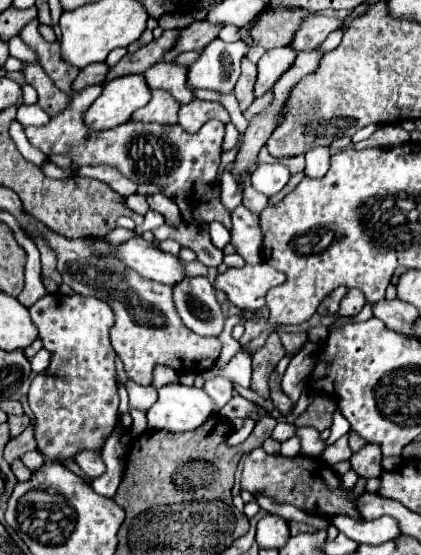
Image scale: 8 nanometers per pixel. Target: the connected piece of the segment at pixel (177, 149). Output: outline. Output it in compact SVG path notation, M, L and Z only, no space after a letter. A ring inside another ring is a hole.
M30 21L20 37L26 45L30 45L38 57L40 65L46 75L54 81L58 89L72 97L72 105L52 117L52 121L44 127L26 127L28 141L46 155L68 155L76 165L110 165L116 167L126 179L134 181L136 185L156 179L156 185L162 185L163 194L167 195L180 207L182 221L188 225L202 227L212 221L220 221L228 231L232 229L230 213L220 203L220 189L218 189L218 167L220 167L220 145L224 139L224 123L222 121L208 121L202 125L198 133L188 133L180 125L158 125L158 123L138 123L126 121L120 127L106 129L106 131L92 131L84 125L84 111L90 103L100 95L102 85L90 85L78 93L70 89L72 79L78 75L78 69L68 65L60 57L60 43L46 43L38 33L38 21ZM168 173L174 173L174 179L168 179Z

